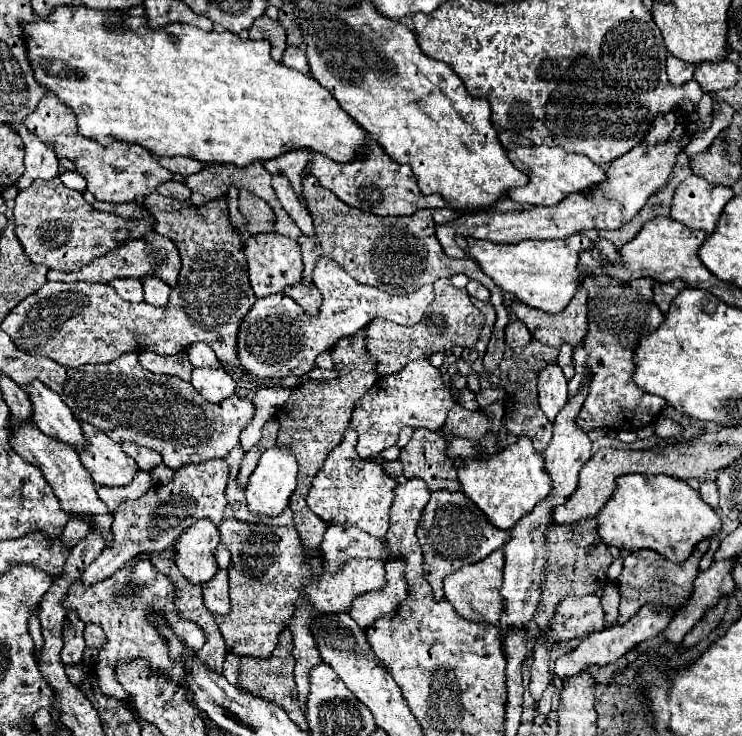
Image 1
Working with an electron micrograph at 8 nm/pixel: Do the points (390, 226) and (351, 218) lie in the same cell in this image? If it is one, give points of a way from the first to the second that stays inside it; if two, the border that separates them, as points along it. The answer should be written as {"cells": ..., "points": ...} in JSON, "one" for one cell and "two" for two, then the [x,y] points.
{"cells":"one","points":[[373,232]]}

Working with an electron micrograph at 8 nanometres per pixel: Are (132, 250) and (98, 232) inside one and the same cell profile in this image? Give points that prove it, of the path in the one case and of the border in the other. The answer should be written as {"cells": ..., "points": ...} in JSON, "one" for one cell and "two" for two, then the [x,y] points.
{"cells":"two","points":[[48,270],[64,272],[83,270],[85,265],[118,249],[123,243],[126,243],[126,240]]}

